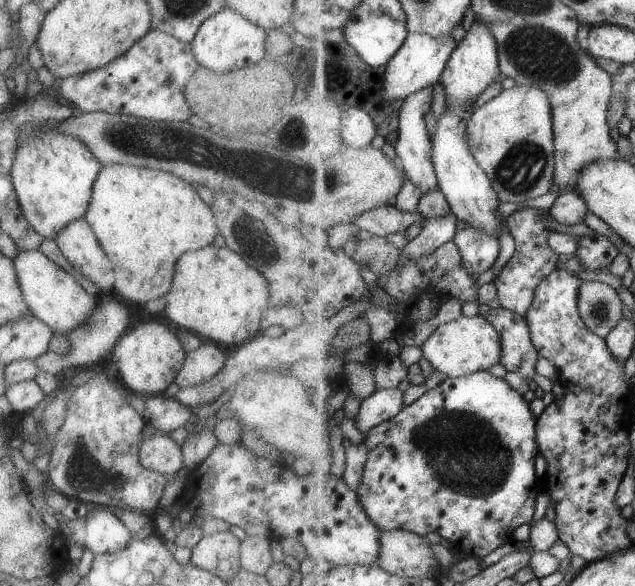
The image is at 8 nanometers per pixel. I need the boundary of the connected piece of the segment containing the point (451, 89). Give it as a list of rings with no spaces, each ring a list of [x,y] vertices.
[[[474,19],[457,49],[451,54],[440,81],[446,88],[445,103],[451,108],[477,102],[482,93],[503,75],[500,70],[498,41],[487,24]]]

